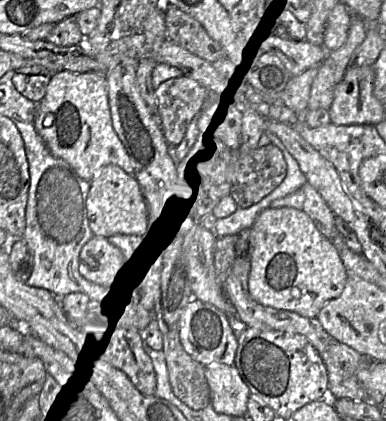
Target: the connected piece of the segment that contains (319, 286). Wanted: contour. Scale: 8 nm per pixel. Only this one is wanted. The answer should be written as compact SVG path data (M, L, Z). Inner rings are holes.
M269 208L261 213L250 229L249 234L250 273L248 292L258 304L278 310L295 312L314 319L329 303L337 300L343 293L348 273L332 242L316 228L312 219L294 208Z

